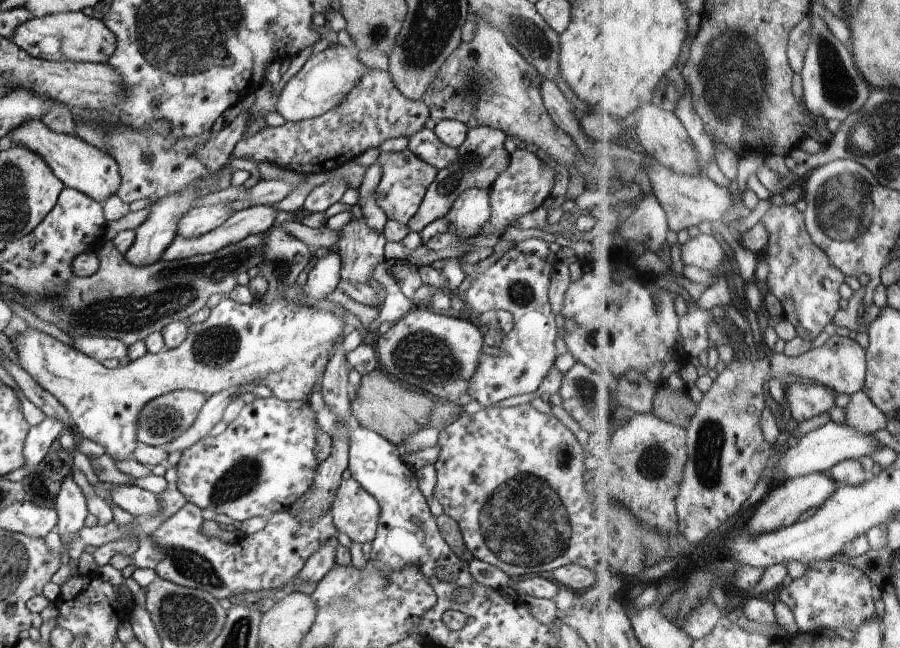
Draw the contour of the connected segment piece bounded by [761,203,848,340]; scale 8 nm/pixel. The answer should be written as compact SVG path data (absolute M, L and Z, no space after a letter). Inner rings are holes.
M796 203L776 206L771 205L762 221L772 235L769 244L767 260L770 273L767 284L768 290L776 293L785 304L787 314L785 318L792 321L799 330L800 336L808 340L816 340L832 323L836 322L836 314L842 309L842 286L848 275L832 260L832 257L813 239L808 228L807 214L802 212Z

